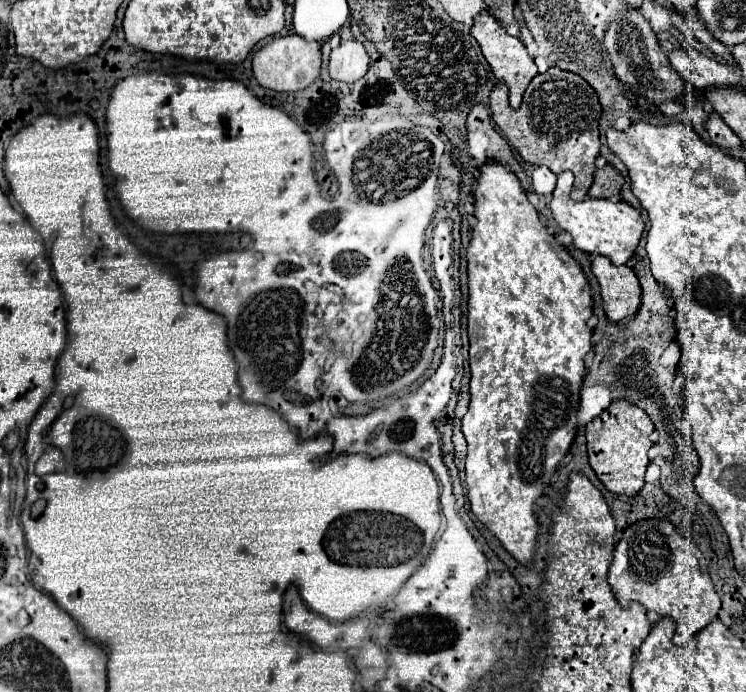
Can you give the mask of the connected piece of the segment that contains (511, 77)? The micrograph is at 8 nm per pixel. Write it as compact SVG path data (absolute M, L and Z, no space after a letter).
M482 12L482 14L478 14L478 16L474 18L474 26L472 26L470 34L478 40L478 44L480 44L480 48L482 48L482 54L484 54L484 58L488 60L488 64L490 64L494 76L508 86L508 90L510 90L510 106L512 106L514 110L520 108L524 90L528 88L530 80L538 74L534 60L532 60L530 54L526 52L526 46L524 46L516 36L506 34L506 30L502 30L500 22L498 22L492 14L488 14L488 12Z

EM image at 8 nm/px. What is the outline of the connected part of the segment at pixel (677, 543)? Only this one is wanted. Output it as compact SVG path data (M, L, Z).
M644 520L624 530L622 540L614 548L608 582L620 606L640 604L648 614L672 618L676 624L676 644L686 646L688 640L708 626L718 610L720 596L708 576L702 552L688 538L680 536L666 520Z

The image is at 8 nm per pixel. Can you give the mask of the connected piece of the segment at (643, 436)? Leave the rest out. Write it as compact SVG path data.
M614 400L608 410L604 410L598 418L588 422L586 440L588 440L588 456L590 466L612 494L626 494L634 498L644 486L644 472L648 466L648 450L652 446L650 434L654 432L654 424L644 410L626 402Z

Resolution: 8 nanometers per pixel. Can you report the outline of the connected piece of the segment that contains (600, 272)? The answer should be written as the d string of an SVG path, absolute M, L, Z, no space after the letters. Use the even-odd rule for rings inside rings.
M596 256L592 260L592 272L600 284L602 308L608 322L620 322L638 312L642 294L632 268L614 266L606 256Z

